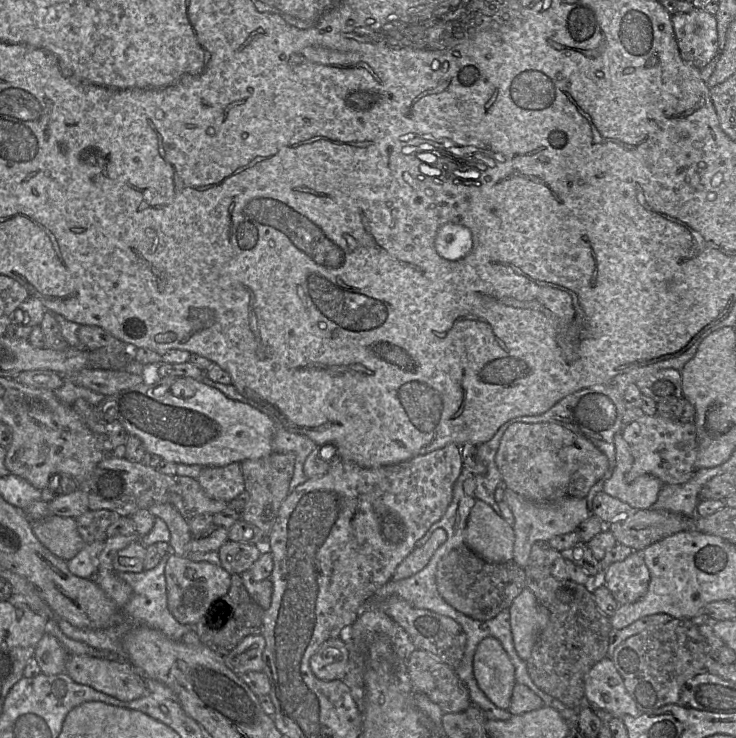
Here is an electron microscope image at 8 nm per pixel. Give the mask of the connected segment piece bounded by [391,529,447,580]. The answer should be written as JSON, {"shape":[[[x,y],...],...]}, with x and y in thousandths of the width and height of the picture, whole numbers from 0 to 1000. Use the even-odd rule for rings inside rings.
{"shape":[[[602,717],[590,718],[576,738],[564,741],[541,762],[531,786],[543,786],[569,775],[606,730],[607,724]]]}

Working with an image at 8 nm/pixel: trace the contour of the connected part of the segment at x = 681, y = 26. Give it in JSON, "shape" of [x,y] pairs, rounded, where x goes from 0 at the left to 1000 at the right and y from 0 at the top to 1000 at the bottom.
{"shape":[[[946,8],[939,16],[913,20],[912,26],[927,80],[954,93],[976,68],[973,23]]]}

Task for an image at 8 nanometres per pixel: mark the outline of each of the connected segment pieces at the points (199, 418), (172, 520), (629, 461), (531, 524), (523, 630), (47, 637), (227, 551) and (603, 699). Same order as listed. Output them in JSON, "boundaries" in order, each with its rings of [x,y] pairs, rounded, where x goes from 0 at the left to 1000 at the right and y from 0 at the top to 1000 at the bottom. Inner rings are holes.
{"boundaries":[[[[258,511],[198,514],[196,519],[143,538],[128,551],[128,562],[136,572],[160,569],[174,589],[185,591],[193,598],[198,612],[239,629],[272,630],[276,634],[303,633],[319,626],[360,621],[372,614],[374,575],[363,562]]],[[[232,683],[207,684],[201,690],[211,701],[220,703],[231,721],[230,740],[234,749],[251,753],[255,749],[255,736],[260,730],[257,705]]],[[[838,587],[834,593],[837,623],[833,637],[826,634],[826,638],[818,649],[821,649],[819,667],[844,678],[856,684],[860,691],[883,690],[893,679],[895,667],[902,657],[893,646],[874,642],[861,648],[859,652],[851,652],[851,642],[855,641],[861,629],[861,621],[855,610],[853,602],[845,593],[844,587]]],[[[686,660],[683,671],[683,678],[693,688],[698,701],[696,714],[698,721],[696,759],[709,771],[717,762],[724,737],[731,733],[745,734],[754,726],[781,721],[785,713],[804,696],[799,688],[796,675],[766,672],[747,680],[724,680]]],[[[716,797],[697,813],[690,827],[700,882],[715,896],[746,841],[746,829]]],[[[61,858],[52,870],[46,892],[50,894],[56,911],[76,915],[88,911],[92,885],[80,869],[71,860]]],[[[308,732],[295,747],[299,767],[313,779],[337,774],[353,755],[356,738]]],[[[826,890],[800,908],[795,916],[793,934],[798,951],[807,962],[821,961],[834,973],[845,973],[849,969],[867,972],[874,966],[867,961],[844,915]]]]}

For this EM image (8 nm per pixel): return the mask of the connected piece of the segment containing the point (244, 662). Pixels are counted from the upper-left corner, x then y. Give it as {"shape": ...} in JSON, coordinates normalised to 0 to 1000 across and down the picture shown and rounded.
{"shape":[[[356,859],[337,860],[302,888],[307,902],[321,915],[338,909],[356,911],[359,878],[360,866]]]}

